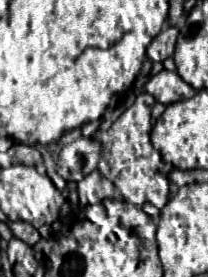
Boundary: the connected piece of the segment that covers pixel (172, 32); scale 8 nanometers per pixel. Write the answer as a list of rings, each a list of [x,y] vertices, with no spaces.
[[[166,26],[166,30],[162,30],[154,42],[150,42],[148,46],[148,58],[152,62],[164,62],[168,56],[174,54],[174,46],[176,46],[176,38],[178,38],[178,28],[176,26]]]

